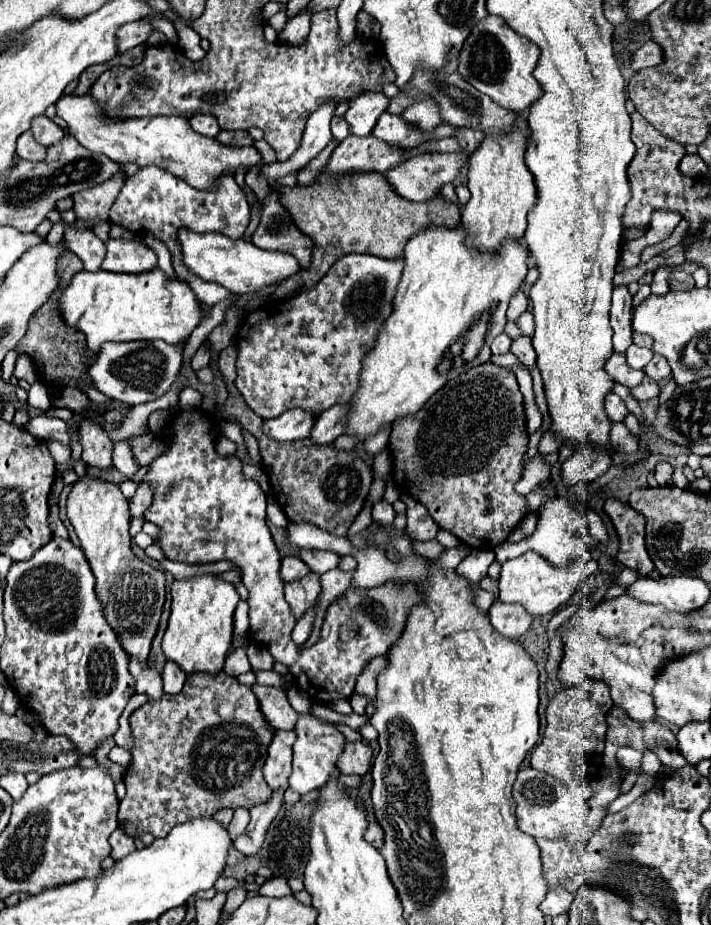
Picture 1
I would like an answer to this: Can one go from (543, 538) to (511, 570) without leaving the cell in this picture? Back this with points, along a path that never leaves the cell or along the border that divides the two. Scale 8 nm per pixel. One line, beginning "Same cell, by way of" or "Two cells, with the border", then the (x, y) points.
Two cells, with the border (502, 564), (523, 555), (526, 551), (537, 551), (543, 558), (548, 559), (555, 566), (569, 566), (581, 554), (585, 554), (585, 552), (595, 553)

